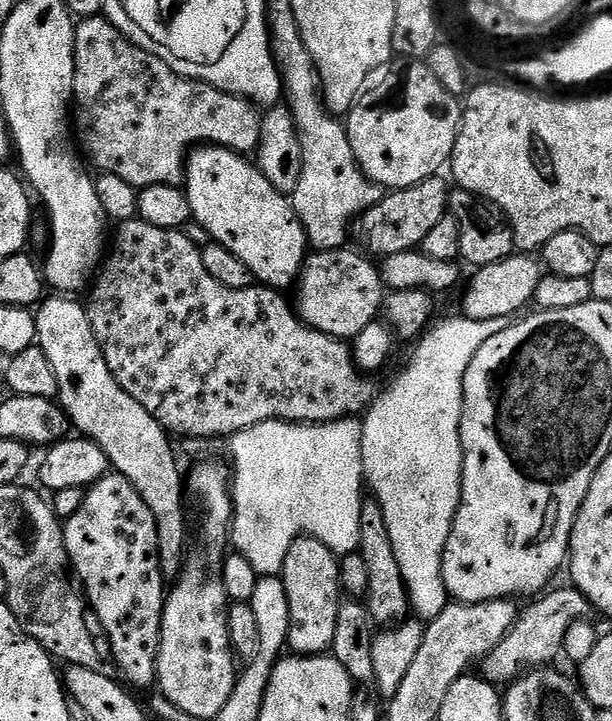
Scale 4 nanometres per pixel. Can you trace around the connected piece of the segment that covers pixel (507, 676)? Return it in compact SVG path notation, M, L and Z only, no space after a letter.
M575 586L567 587L560 588L557 592L549 591L529 603L533 604L525 614L523 611L516 625L506 634L506 638L502 638L502 642L498 642L498 646L482 661L483 679L490 684L507 686L513 680L520 679L525 670L539 670L551 665L551 660L561 659L566 632L570 626L587 621L594 612L590 601Z

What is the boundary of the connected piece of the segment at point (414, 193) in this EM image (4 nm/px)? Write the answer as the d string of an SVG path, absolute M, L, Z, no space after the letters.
M437 174L409 188L389 191L382 202L366 210L354 224L355 239L356 236L360 239L361 246L359 247L369 248L369 250L364 250L371 253L373 257L377 256L376 258L419 249L423 245L426 234L430 234L431 228L437 222L442 222L442 218L450 212L448 207L449 181L447 179L444 181L442 177L443 175Z

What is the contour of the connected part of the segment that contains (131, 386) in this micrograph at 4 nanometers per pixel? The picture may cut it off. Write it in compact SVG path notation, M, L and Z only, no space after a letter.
M139 218L125 220L119 225L116 237L111 237L110 251L102 261L102 267L91 285L92 297L86 300L90 326L100 343L102 354L106 358L106 366L110 366L110 374L154 418L165 432L176 436L201 436L208 440L211 436L231 438L235 432L246 430L250 426L258 426L262 422L283 420L286 424L333 424L336 420L347 420L359 417L367 412L368 407L378 395L378 388L371 384L356 367L351 347L345 341L335 340L332 336L322 334L305 324L294 311L293 305L283 300L281 293L267 286L253 286L242 290L230 290L222 286L222 282L214 282L210 274L206 274L206 266L202 266L202 254L195 244L180 230L169 230L150 226Z

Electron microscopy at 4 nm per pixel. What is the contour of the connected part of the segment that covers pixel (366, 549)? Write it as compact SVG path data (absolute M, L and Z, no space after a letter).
M368 498L360 506L360 546L358 554L366 562L366 574L370 577L366 603L377 629L391 630L403 624L410 616L408 588L404 585L402 570L398 570L398 558L394 558L394 546L390 546L390 534L386 530L386 518L375 499Z

